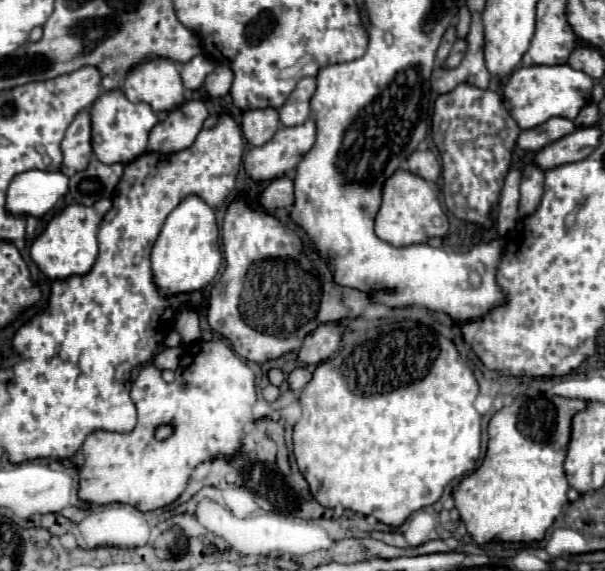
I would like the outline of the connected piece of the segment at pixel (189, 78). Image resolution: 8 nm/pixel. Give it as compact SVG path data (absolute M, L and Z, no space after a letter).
M199 54L199 56L195 56L193 60L185 62L185 64L181 66L181 80L183 80L185 88L197 90L197 88L203 84L203 80L207 78L207 74L213 72L213 68L215 68L213 60L209 60L209 58L203 56L203 54Z

